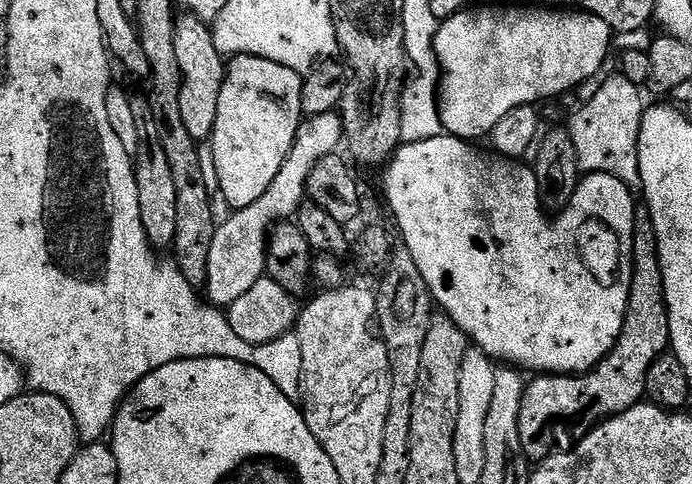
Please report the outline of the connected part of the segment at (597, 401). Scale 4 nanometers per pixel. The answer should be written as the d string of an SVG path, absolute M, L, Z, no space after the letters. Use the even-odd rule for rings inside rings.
M637 203L632 239L632 296L622 326L620 341L612 353L595 368L579 374L540 374L527 381L520 415L520 441L529 462L539 462L554 451L556 427L560 420L581 416L588 426L630 410L646 396L646 374L670 344L668 308L664 304L664 279L658 258L654 222L648 205Z

